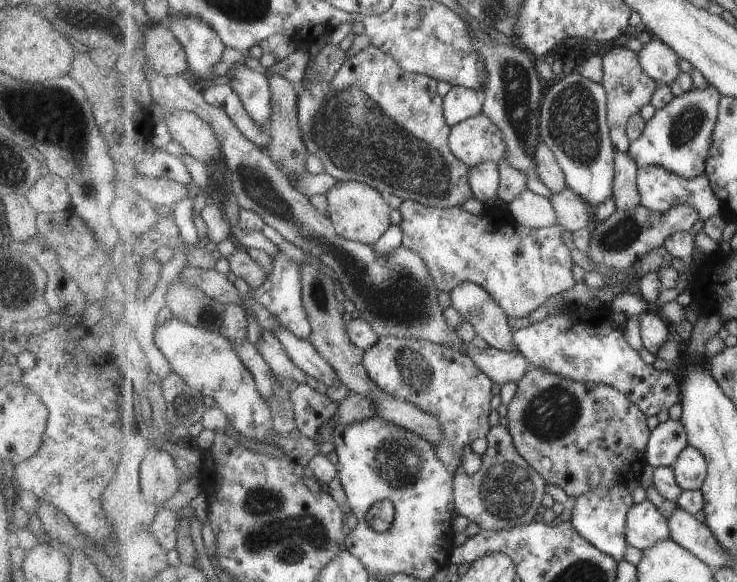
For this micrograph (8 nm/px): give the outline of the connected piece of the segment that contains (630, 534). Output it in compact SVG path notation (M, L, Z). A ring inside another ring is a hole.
M645 498L633 504L627 516L627 542L631 546L643 551L670 537L670 522L654 502Z

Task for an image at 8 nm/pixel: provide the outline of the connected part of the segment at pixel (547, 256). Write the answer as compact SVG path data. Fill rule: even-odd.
M407 199L398 209L403 214L400 224L404 234L403 246L423 256L439 292L451 293L462 282L476 282L494 296L508 318L515 320L528 317L545 300L577 284L573 278L574 263L570 256L570 231L561 225L529 228L515 220L507 210L492 205L486 214L471 214L461 207L435 208Z

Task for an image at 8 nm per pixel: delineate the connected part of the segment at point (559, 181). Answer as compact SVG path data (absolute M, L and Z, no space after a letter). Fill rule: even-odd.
M543 140L537 146L537 150L535 150L535 162L537 162L535 170L537 170L539 178L543 180L543 184L548 186L553 193L559 194L561 190L567 188L565 171L559 164L553 150Z

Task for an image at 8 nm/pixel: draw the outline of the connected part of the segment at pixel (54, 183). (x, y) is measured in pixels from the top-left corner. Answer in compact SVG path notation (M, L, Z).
M51 172L41 175L24 197L37 214L61 212L70 206L70 196L65 183Z

